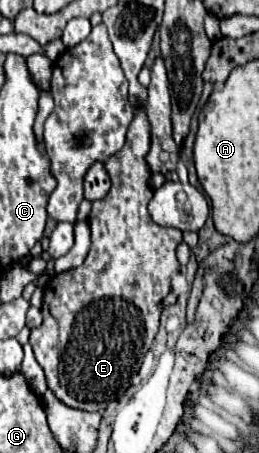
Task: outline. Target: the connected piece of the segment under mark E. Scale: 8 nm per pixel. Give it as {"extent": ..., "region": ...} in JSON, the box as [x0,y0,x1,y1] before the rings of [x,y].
{"extent":[29,103,183,411],"region":[[[139,103],[137,109],[135,109],[135,119],[131,121],[131,127],[129,127],[129,131],[127,131],[127,141],[125,141],[123,149],[117,151],[115,155],[111,155],[111,159],[107,159],[107,163],[105,163],[107,173],[109,173],[109,177],[111,177],[111,189],[109,189],[109,193],[107,193],[103,199],[93,201],[93,209],[91,209],[89,219],[87,219],[87,221],[89,221],[89,227],[91,227],[91,249],[89,249],[89,255],[87,255],[87,259],[83,261],[83,265],[79,265],[79,267],[75,267],[75,269],[69,269],[69,271],[65,271],[65,273],[57,273],[57,275],[53,275],[53,277],[47,281],[47,285],[43,287],[44,301],[41,307],[43,320],[39,327],[33,327],[33,329],[31,329],[31,339],[29,339],[29,343],[31,343],[31,347],[33,347],[33,353],[35,353],[35,359],[37,359],[37,363],[39,363],[39,365],[43,367],[43,371],[45,371],[49,389],[51,389],[65,405],[75,407],[75,409],[83,409],[83,411],[103,411],[103,409],[113,401],[115,395],[119,395],[119,393],[123,393],[125,389],[129,389],[131,377],[141,369],[143,355],[151,349],[153,339],[155,339],[155,335],[157,335],[157,331],[159,331],[159,319],[161,319],[161,311],[163,311],[163,305],[161,305],[161,303],[163,303],[163,299],[171,293],[171,275],[177,273],[179,267],[181,267],[179,261],[177,261],[177,255],[175,255],[177,245],[183,243],[181,231],[179,231],[179,229],[171,229],[171,227],[159,227],[159,225],[151,219],[151,215],[149,215],[149,211],[147,211],[147,205],[149,205],[151,195],[153,195],[153,189],[151,189],[151,185],[149,185],[151,171],[149,171],[149,167],[147,167],[147,161],[145,161],[147,151],[149,151],[149,147],[151,147],[151,125],[147,123],[147,113],[143,111],[143,107],[145,107],[145,105]]]}

